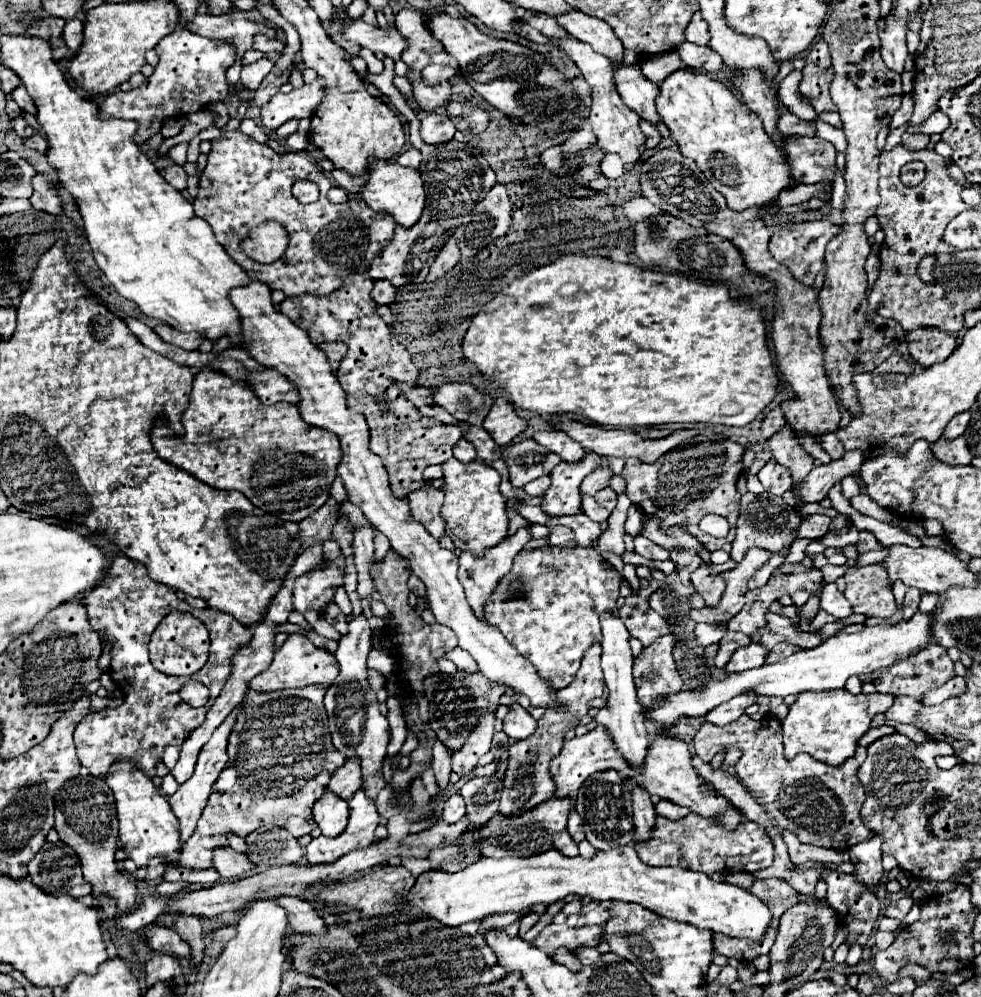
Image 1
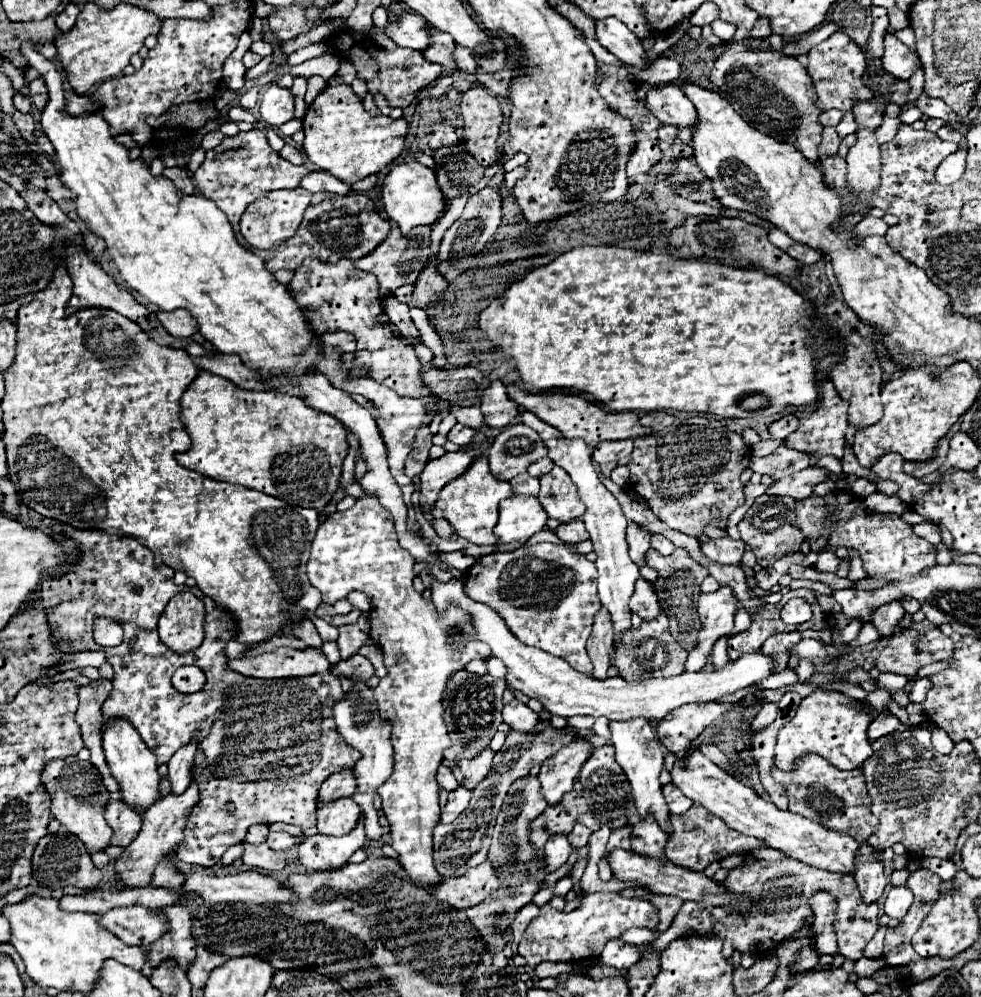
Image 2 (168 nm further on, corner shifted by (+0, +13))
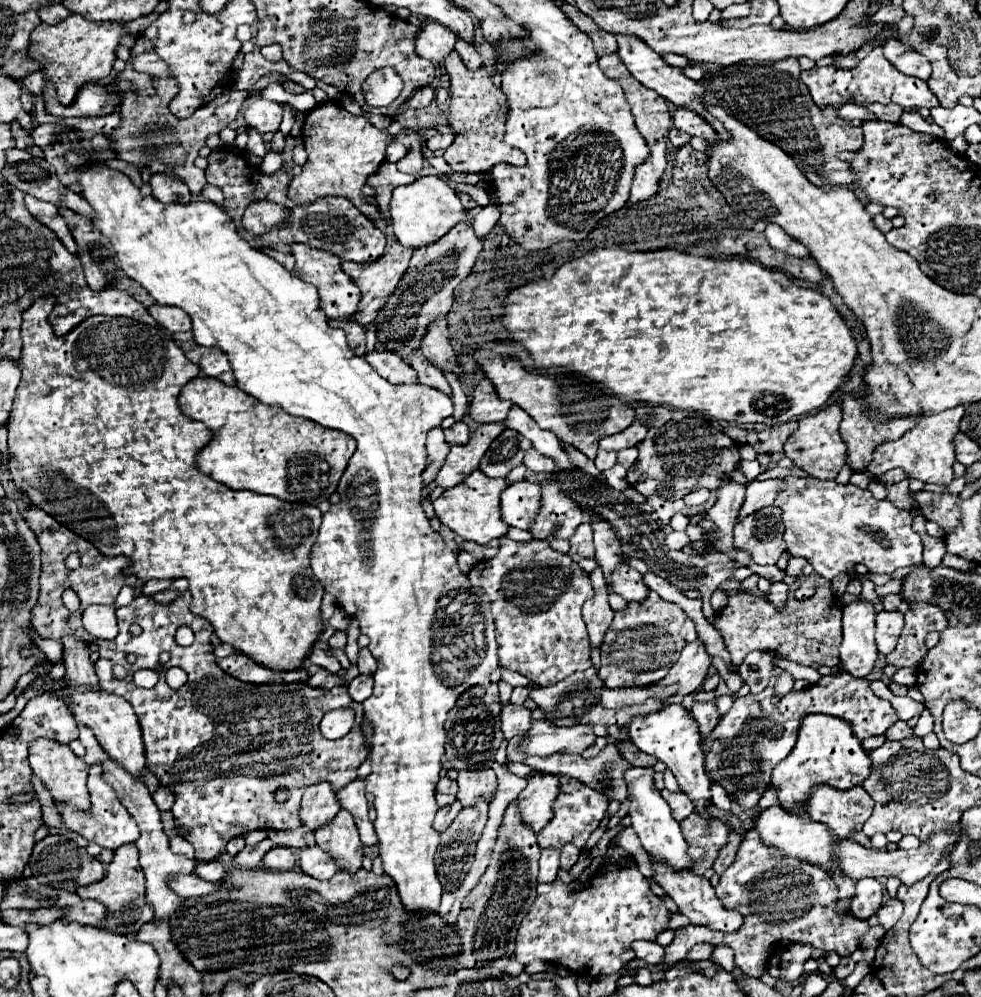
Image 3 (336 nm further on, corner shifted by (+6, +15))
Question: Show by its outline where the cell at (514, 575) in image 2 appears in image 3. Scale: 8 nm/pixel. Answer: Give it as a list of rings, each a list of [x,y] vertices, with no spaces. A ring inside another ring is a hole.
[[[502,537],[496,557],[478,561],[468,573],[470,585],[482,589],[490,597],[492,615],[496,623],[498,659],[500,665],[518,671],[532,679],[536,685],[554,685],[576,671],[592,667],[588,631],[582,621],[582,605],[592,597],[590,575],[578,567],[578,563],[560,551],[554,551],[548,541],[512,541]]]

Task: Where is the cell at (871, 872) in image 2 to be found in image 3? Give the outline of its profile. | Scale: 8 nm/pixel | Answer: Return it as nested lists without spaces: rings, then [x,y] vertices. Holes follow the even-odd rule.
[[[860,879],[856,881],[856,895],[850,901],[850,911],[860,919],[868,919],[882,905],[882,897],[884,887],[878,879]]]

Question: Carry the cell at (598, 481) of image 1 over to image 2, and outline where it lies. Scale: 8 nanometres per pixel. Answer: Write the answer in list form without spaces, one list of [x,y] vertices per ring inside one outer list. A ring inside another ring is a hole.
[[[624,439],[624,441],[602,441],[596,445],[592,451],[592,459],[598,465],[610,463],[610,461],[620,461],[622,457],[630,455],[634,449],[634,439]]]

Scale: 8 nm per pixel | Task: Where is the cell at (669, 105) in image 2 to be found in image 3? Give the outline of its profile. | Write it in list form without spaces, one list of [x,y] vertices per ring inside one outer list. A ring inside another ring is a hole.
[[[678,107],[672,113],[672,119],[674,119],[674,127],[684,131],[684,133],[688,133],[688,135],[696,135],[696,137],[702,137],[706,141],[718,139],[716,131],[712,129],[712,125],[702,115],[696,115],[692,109]]]

